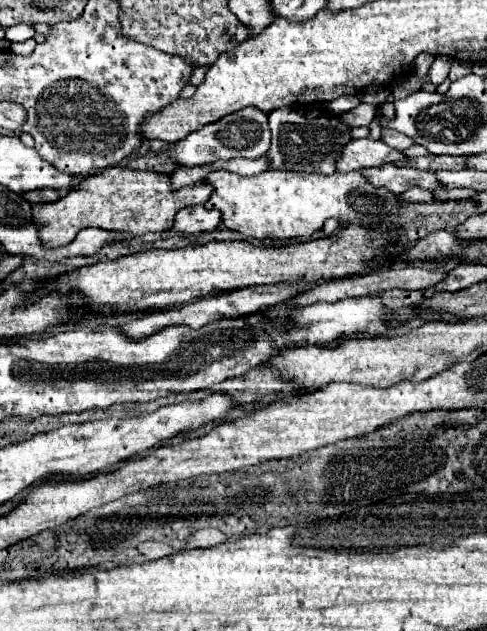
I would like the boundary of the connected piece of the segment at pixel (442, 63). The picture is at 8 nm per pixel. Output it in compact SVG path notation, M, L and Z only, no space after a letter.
M436 56L430 72L428 72L428 80L436 86L440 86L446 78L448 78L448 72L450 72L450 66L452 66L452 60L450 58L444 58L444 56Z

